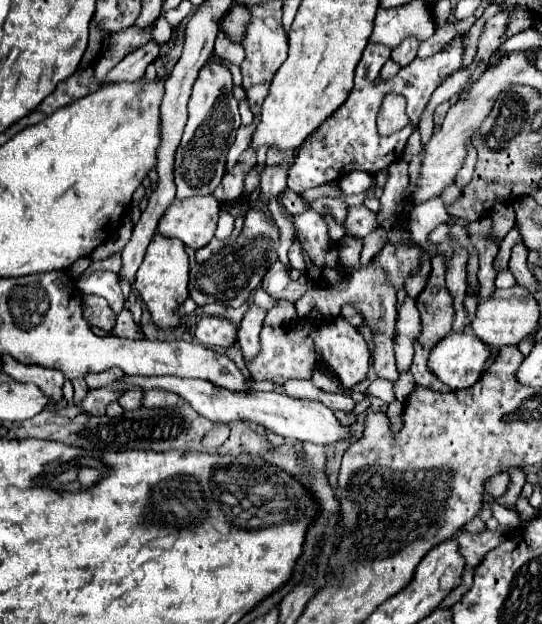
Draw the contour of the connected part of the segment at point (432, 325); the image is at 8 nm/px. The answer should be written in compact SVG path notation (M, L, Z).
M431 264L431 266L428 283L416 299L416 307L420 311L420 323L422 323L420 343L428 351L440 339L444 339L444 335L452 331L452 321L454 321L452 297L445 284L445 264Z

